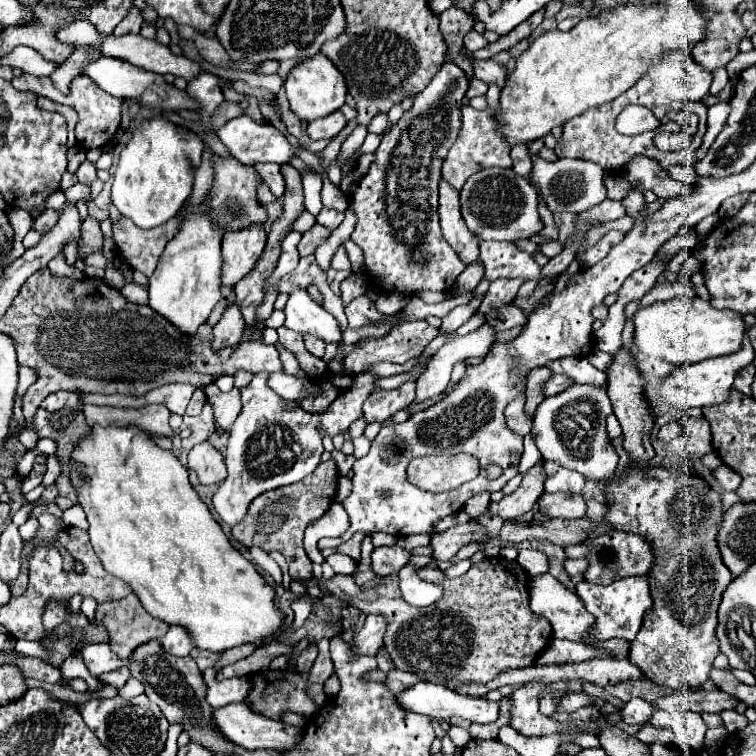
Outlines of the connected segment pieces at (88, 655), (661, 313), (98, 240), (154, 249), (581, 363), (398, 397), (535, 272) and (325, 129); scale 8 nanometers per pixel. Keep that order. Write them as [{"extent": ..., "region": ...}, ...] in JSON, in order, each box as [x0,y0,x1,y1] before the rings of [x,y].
[{"extent":[81,642,131,676],"region":[[[101,642],[101,644],[87,644],[81,648],[81,656],[85,660],[85,666],[89,668],[89,672],[93,676],[99,676],[103,672],[111,672],[117,670],[121,666],[128,666],[131,657],[123,660],[117,658],[115,654],[111,654],[111,648]]]},{"extent":[633,296,745,384],"region":[[[693,296],[689,300],[673,298],[655,302],[651,306],[641,306],[633,316],[633,324],[633,342],[639,348],[638,370],[644,376],[646,384],[647,378],[665,379],[676,366],[737,352],[741,348],[745,332],[741,314],[735,314],[733,310],[717,310],[699,296]]]},{"extent":[79,216,103,258],"region":[[[87,216],[83,226],[81,226],[81,238],[79,238],[79,246],[83,246],[83,258],[93,252],[99,250],[103,246],[103,234],[99,230],[99,222],[93,216]]]},{"extent":[113,212,181,278],"region":[[[181,212],[177,214],[177,218],[171,218],[171,222],[151,230],[143,230],[135,226],[129,218],[121,218],[113,226],[113,240],[119,254],[123,254],[129,260],[133,270],[143,272],[149,278],[159,262],[159,256],[165,250],[165,244],[177,232],[179,216]]]},{"extent":[549,356,607,386],"region":[[[585,356],[583,358],[561,358],[549,364],[555,374],[565,374],[575,384],[595,384],[607,386],[607,374],[597,370]]]},{"extent":[363,380,415,422],"region":[[[409,380],[397,390],[375,390],[365,406],[363,406],[363,420],[365,422],[383,422],[391,418],[395,412],[407,408],[415,398],[415,382]]]},{"extent":[479,241,541,280],"region":[[[481,241],[479,258],[485,264],[485,278],[525,278],[539,280],[541,266],[535,264],[531,254],[521,252],[512,242]]]},{"extent":[307,110,347,140],"region":[[[337,110],[337,112],[333,112],[333,114],[325,116],[325,118],[319,118],[319,120],[309,122],[307,134],[309,134],[311,140],[323,140],[323,138],[329,140],[329,138],[333,138],[345,124],[347,124],[345,116]]]}]

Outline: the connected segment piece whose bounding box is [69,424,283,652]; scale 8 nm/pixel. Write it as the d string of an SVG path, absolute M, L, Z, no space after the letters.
M95 424L87 436L77 440L69 466L69 480L87 514L89 538L95 554L109 574L131 584L151 616L167 624L181 624L193 634L197 648L211 652L225 652L243 642L261 646L265 640L271 640L283 622L283 614L273 604L273 588L265 584L255 566L229 544L207 504L189 484L187 468L171 450L159 448L149 432L135 424L111 424L105 428Z

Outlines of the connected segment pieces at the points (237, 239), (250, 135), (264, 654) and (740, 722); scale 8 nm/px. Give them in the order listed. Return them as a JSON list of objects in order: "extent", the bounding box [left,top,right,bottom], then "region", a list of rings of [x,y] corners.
[{"extent":[223,224,267,286],"region":[[[251,224],[239,232],[227,230],[223,236],[223,286],[235,286],[245,274],[251,272],[259,260],[267,234],[263,224]]]},{"extent":[217,116,295,164],"region":[[[239,116],[217,130],[219,140],[243,164],[275,162],[287,164],[295,150],[287,138],[271,124],[257,124],[251,116]]]},{"extent":[216,642,291,680],"region":[[[271,642],[267,646],[261,646],[257,648],[251,656],[235,662],[235,664],[229,664],[225,668],[221,668],[217,673],[216,678],[218,680],[235,678],[235,676],[248,676],[262,672],[269,669],[269,662],[275,658],[275,656],[281,656],[281,654],[291,654],[291,646],[287,644],[281,644],[281,642]]]},{"extent":[719,710,747,734],"region":[[[723,710],[719,716],[723,718],[723,724],[725,724],[725,728],[727,728],[731,734],[733,734],[733,732],[739,732],[739,730],[743,730],[743,728],[747,726],[745,716],[743,716],[741,712],[737,712],[737,710]]]}]

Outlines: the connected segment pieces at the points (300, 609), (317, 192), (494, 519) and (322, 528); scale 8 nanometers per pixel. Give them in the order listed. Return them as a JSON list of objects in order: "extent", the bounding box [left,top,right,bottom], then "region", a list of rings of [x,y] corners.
[{"extent":[291,598,311,630],"region":[[[299,598],[293,602],[293,610],[295,610],[295,620],[291,624],[291,630],[299,630],[303,626],[303,622],[309,618],[311,614],[311,604],[307,602],[309,598]]]},{"extent":[301,170,323,216],"region":[[[305,170],[305,172],[301,172],[301,180],[303,180],[303,188],[305,188],[305,206],[313,216],[317,216],[319,210],[323,208],[323,204],[321,204],[323,176]]]},{"extent":[479,512,503,538],"region":[[[483,512],[479,516],[479,522],[485,526],[485,530],[487,530],[487,534],[491,534],[491,538],[499,538],[499,530],[503,526],[503,520],[499,516],[491,516],[491,514]]]},{"extent":[305,502,349,564],"region":[[[335,502],[327,510],[327,514],[323,514],[323,518],[317,518],[317,522],[307,526],[307,530],[305,530],[305,552],[307,552],[309,560],[321,564],[325,558],[321,556],[321,552],[317,548],[317,540],[327,537],[339,537],[348,528],[349,516],[347,516],[347,512],[345,512],[345,508],[341,504]]]}]

